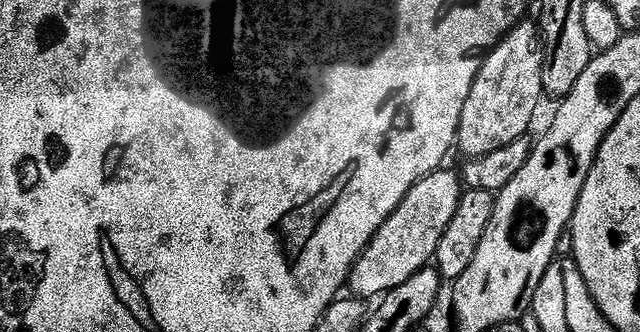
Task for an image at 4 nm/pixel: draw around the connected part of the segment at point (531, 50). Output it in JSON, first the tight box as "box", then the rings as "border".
{"box":[456,18,545,157],"border":[[[529,18],[518,22],[491,49],[481,61],[467,102],[463,102],[456,143],[462,157],[486,156],[494,150],[503,150],[503,146],[511,146],[511,142],[530,131],[528,128],[537,116],[537,107],[545,92],[541,77],[544,61],[545,42],[541,39],[541,29]]]}

